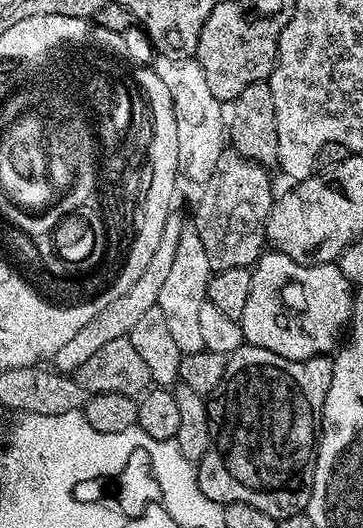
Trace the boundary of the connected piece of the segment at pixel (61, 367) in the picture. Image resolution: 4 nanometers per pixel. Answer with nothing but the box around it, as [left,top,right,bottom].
[50,211,186,374]

